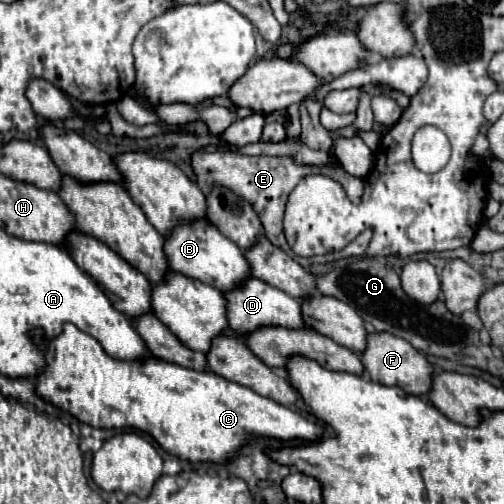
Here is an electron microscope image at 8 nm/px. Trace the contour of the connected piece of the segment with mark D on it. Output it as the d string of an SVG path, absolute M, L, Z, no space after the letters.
M251 277L249 281L245 281L245 285L237 287L235 291L227 293L227 303L229 303L229 327L235 335L249 335L253 331L257 331L259 327L307 327L307 323L303 321L301 315L301 301L285 295L283 291L269 287L267 283Z

